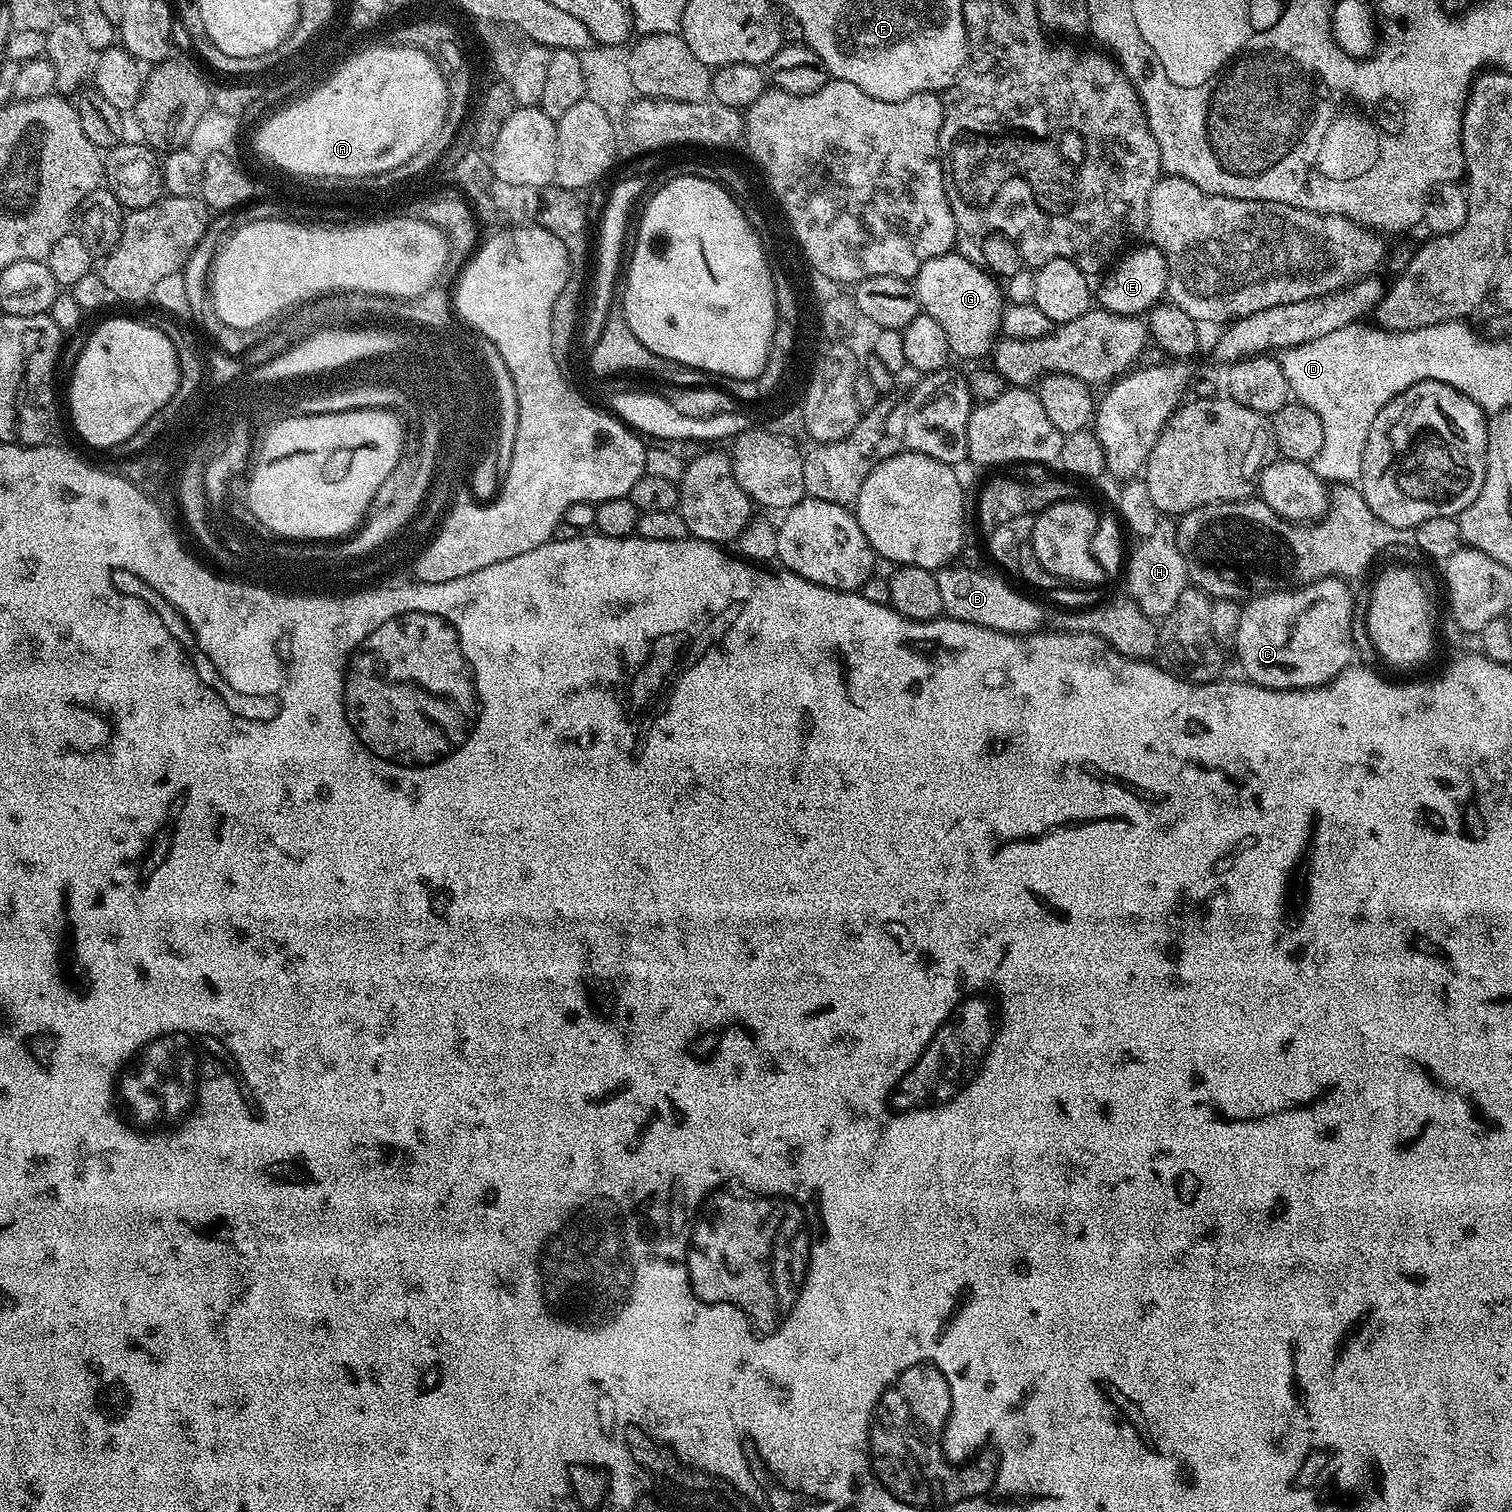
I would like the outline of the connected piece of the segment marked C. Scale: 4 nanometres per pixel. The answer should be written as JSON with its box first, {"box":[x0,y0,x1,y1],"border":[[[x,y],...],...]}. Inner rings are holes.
{"box":[1234,576,1353,692],"border":[[[1327,576],[1321,580],[1315,580],[1313,584],[1301,584],[1299,588],[1285,588],[1279,592],[1266,592],[1258,596],[1251,597],[1243,605],[1241,610],[1241,622],[1238,625],[1234,649],[1236,656],[1240,659],[1240,668],[1245,672],[1243,675],[1249,681],[1263,688],[1273,688],[1279,692],[1289,692],[1291,688],[1317,688],[1323,684],[1328,684],[1338,674],[1342,674],[1344,668],[1353,663],[1352,660],[1352,636],[1348,631],[1352,628],[1352,592],[1347,588],[1345,581],[1338,576]]]}

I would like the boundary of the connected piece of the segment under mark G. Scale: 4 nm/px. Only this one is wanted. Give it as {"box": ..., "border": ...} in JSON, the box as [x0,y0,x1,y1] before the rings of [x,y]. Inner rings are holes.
{"box":[914,254,1006,362],"border":[[[959,254],[930,258],[918,270],[914,287],[923,315],[935,318],[946,330],[953,357],[976,362],[979,356],[987,357],[996,347],[1006,300],[1000,297],[1000,288],[995,283],[999,284],[991,272]]]}

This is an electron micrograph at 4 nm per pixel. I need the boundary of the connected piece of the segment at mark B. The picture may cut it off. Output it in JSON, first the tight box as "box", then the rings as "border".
{"box":[936,566,1045,636],"border":[[[949,566],[936,572],[944,612],[953,620],[984,626],[1011,636],[1031,636],[1045,627],[1044,612],[1028,596],[1015,592],[1000,576],[975,572],[972,568]]]}

